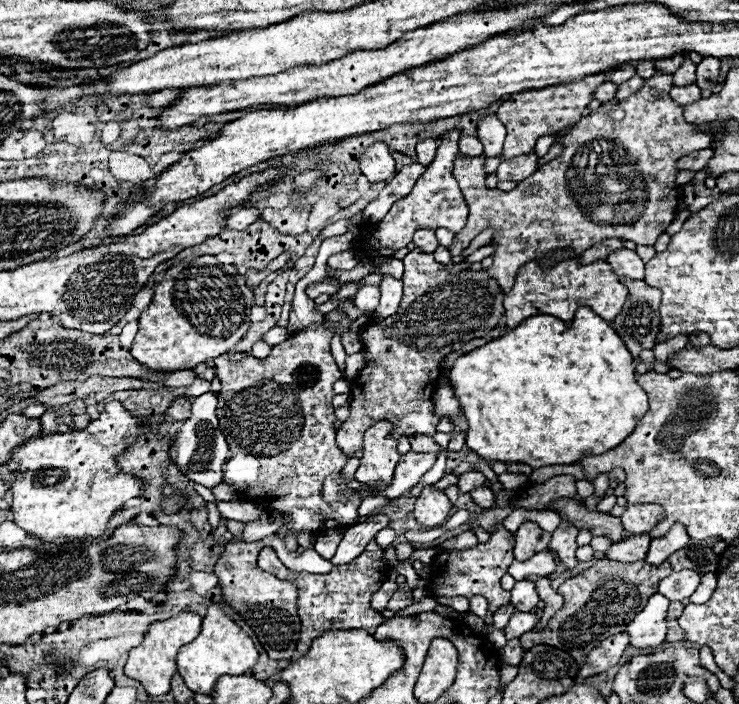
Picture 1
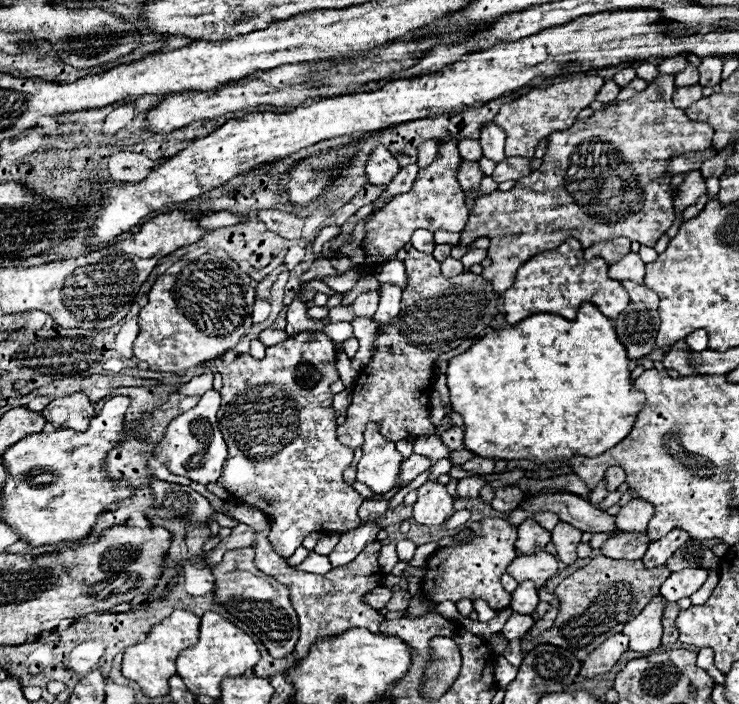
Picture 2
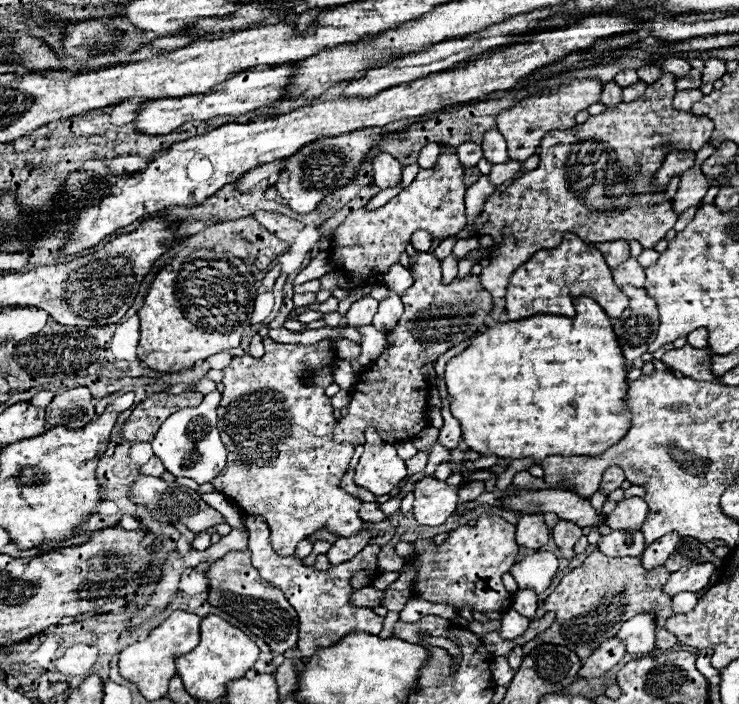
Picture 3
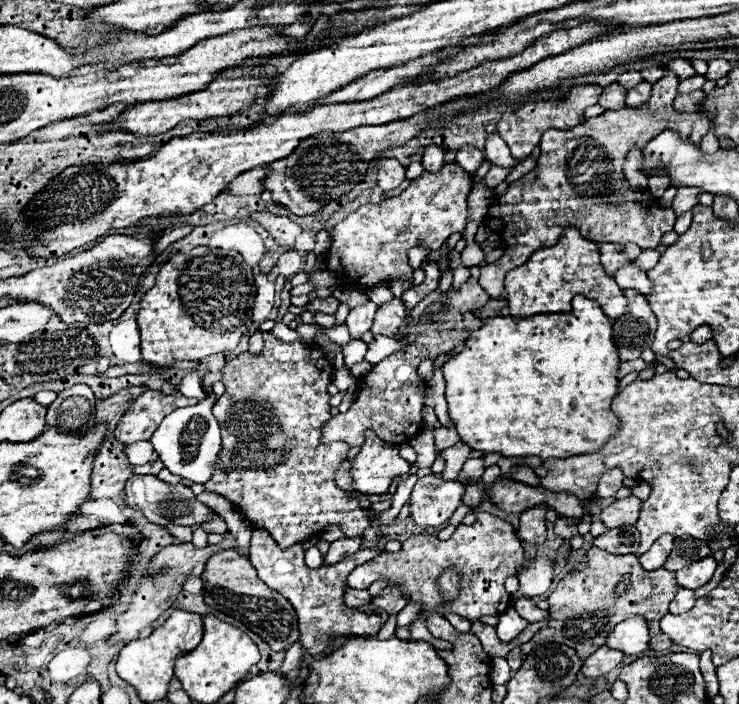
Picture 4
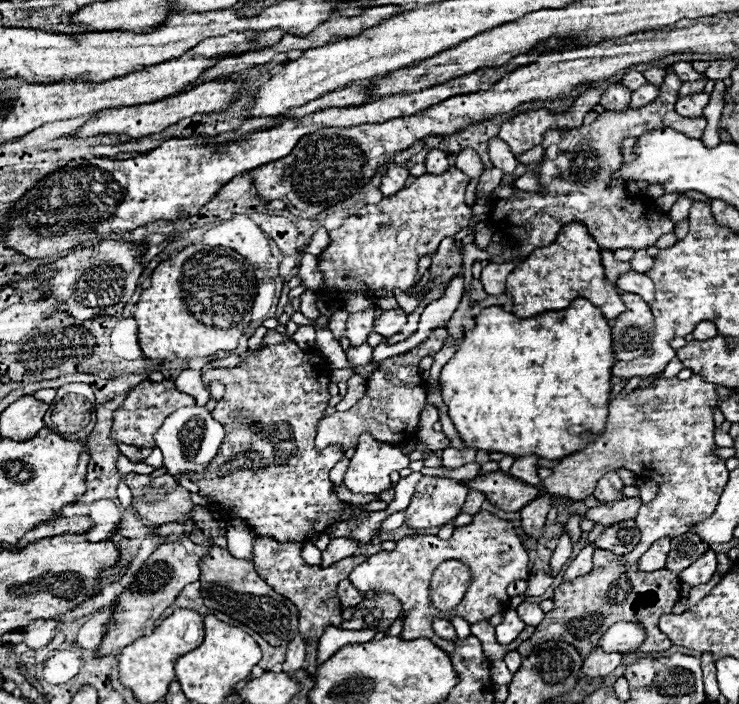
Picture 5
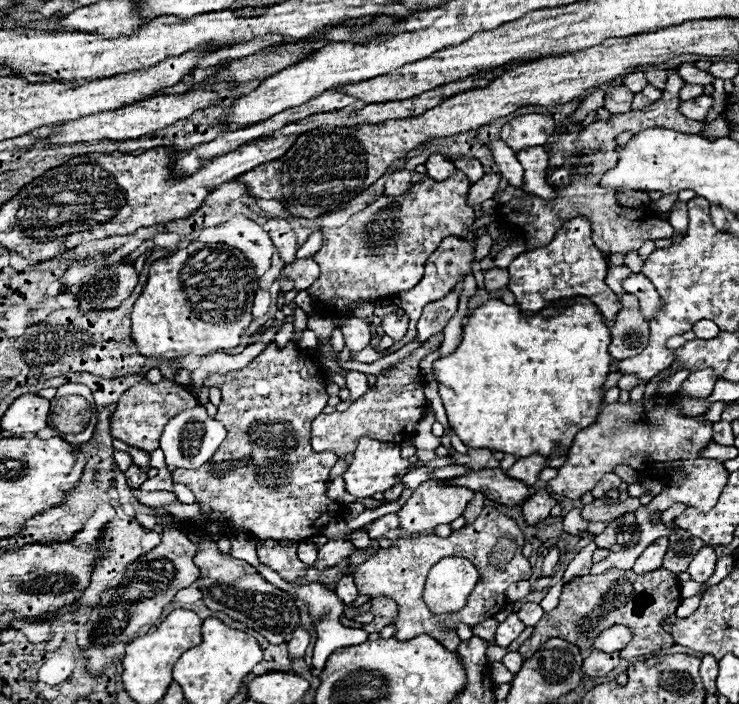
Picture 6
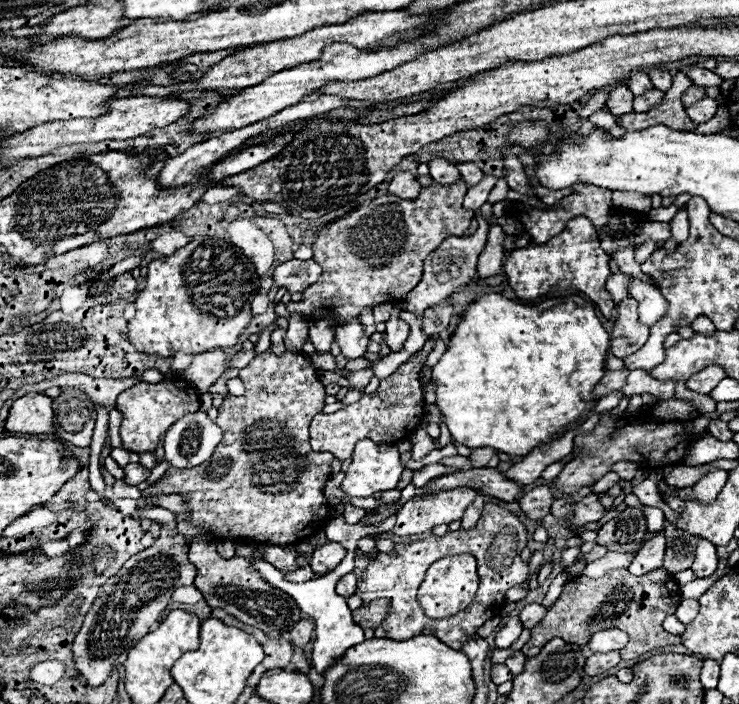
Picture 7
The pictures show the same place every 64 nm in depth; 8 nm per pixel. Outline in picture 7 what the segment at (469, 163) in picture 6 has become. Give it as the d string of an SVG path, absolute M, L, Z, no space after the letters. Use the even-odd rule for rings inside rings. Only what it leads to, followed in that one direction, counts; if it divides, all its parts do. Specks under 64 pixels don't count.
M474 162L460 164L460 166L458 166L458 170L460 170L460 174L462 174L462 180L466 182L466 186L468 186L468 188L472 188L474 184L478 184L478 182L484 178L482 170L480 170L480 168L478 168Z

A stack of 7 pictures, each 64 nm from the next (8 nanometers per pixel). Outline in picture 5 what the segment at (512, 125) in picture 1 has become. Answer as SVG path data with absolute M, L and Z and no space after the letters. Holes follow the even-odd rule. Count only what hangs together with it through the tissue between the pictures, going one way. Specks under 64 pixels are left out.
M592 88L582 92L572 108L564 114L550 114L548 110L526 110L524 114L514 116L512 120L504 122L500 128L500 138L510 146L510 150L518 156L544 140L544 132L550 128L578 128L582 126L584 116L600 104L602 90Z

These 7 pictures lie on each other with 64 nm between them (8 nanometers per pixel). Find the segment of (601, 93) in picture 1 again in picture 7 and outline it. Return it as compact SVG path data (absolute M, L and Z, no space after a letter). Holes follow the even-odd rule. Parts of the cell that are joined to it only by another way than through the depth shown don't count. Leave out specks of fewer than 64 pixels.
M620 86L620 88L614 88L610 92L610 98L608 98L606 106L608 106L610 114L622 116L622 114L632 112L632 100L634 100L634 94L626 86Z

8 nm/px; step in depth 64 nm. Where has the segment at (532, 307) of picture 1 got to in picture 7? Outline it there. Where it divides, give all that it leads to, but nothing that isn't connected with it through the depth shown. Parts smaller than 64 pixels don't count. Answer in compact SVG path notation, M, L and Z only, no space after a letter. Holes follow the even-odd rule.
M576 216L566 224L566 228L558 236L550 238L546 244L532 244L512 250L508 260L504 262L504 272L508 274L508 282L512 290L522 300L534 302L538 296L550 292L552 288L562 288L562 290L572 288L590 296L606 318L614 318L616 304L604 288L610 276L608 262L610 256L600 248L596 228L590 224L586 216Z

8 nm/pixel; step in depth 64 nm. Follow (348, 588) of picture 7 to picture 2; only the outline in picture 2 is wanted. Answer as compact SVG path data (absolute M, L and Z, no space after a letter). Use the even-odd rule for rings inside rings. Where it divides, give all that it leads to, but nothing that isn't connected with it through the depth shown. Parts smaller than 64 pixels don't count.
M374 588L374 590L370 590L370 592L366 592L362 596L362 602L368 604L368 606L372 606L374 610L380 610L380 608L386 606L386 602L390 600L390 596L392 596L390 588Z

